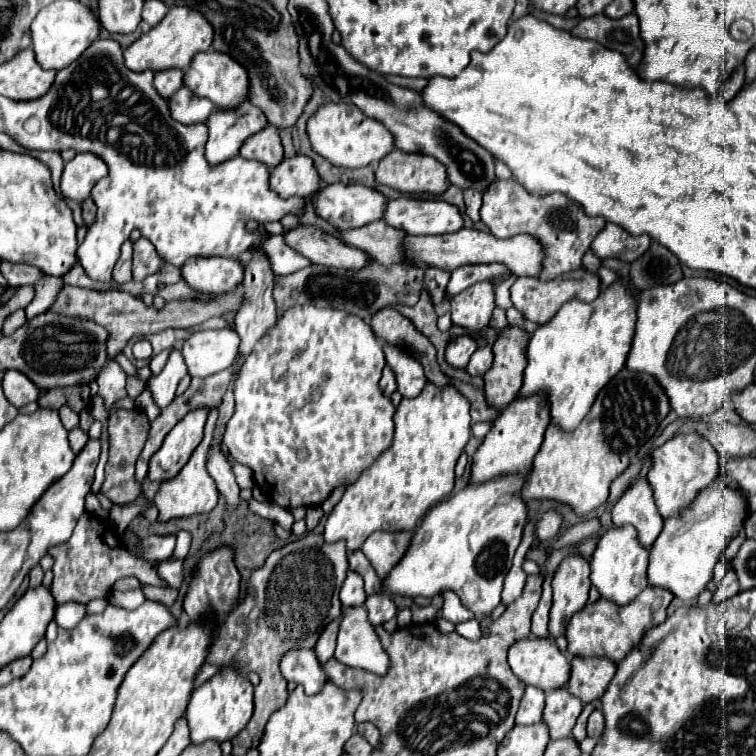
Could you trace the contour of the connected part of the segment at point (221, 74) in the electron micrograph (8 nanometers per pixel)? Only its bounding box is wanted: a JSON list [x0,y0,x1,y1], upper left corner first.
[184,50,248,110]

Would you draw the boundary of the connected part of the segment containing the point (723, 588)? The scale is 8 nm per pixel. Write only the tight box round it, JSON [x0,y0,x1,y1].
[712,570,740,602]

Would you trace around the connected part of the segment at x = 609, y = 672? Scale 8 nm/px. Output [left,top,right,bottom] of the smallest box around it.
[568,658,616,704]

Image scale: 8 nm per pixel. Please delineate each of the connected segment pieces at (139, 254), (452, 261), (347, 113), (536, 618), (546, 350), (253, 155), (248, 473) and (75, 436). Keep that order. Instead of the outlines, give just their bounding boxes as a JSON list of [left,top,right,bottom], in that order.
[[134,238,164,280],[406,228,542,276],[308,102,394,168],[532,576,552,638],[518,282,636,432],[240,124,284,168],[232,464,254,490],[70,426,88,450]]

